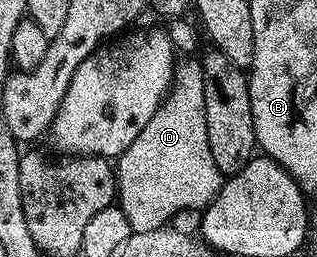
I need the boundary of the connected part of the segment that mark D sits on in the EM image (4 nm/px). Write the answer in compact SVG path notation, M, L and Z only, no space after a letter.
M197 56L186 57L174 66L174 84L162 105L148 119L144 131L132 139L132 147L125 149L116 161L116 204L128 215L128 223L135 233L156 231L169 226L178 211L184 208L205 209L218 194L224 178L208 151L208 127L204 119L204 79L202 63Z

